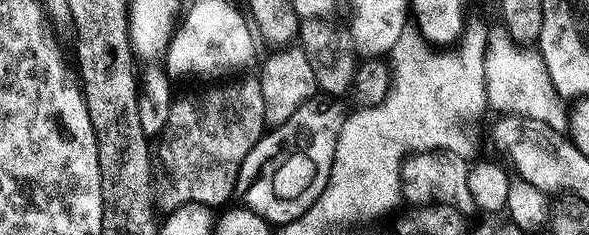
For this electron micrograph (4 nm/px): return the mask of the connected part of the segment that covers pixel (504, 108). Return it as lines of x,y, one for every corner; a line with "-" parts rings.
492,26
488,29
484,72
489,107
492,106
500,111
500,114
525,121
540,122
560,132
567,129
567,107
553,89
540,53
535,49
517,44
513,37
508,35
507,28
503,26
497,26
497,28

